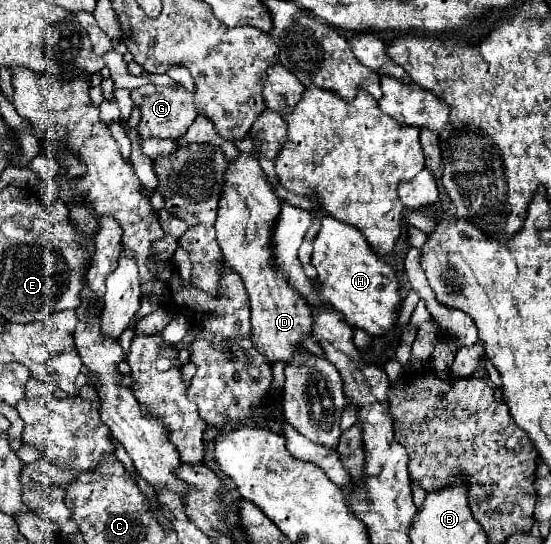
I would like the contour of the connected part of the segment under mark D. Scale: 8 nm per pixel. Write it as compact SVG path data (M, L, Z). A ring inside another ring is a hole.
M239 153L235 161L229 163L225 173L225 189L219 201L217 213L217 243L223 251L225 265L237 271L245 283L251 301L251 325L253 343L263 351L263 355L273 361L291 361L295 355L295 345L301 337L311 333L313 313L303 295L299 295L287 279L273 267L271 235L281 211L281 199L271 191L265 173L255 159L255 155Z

